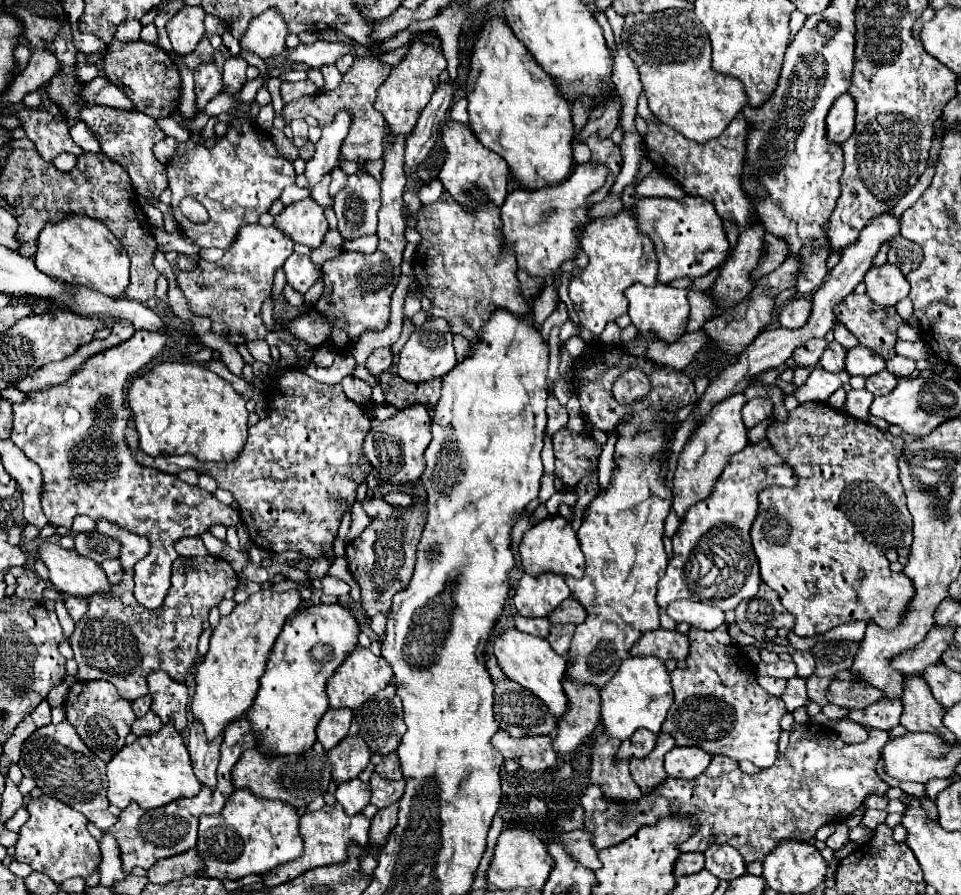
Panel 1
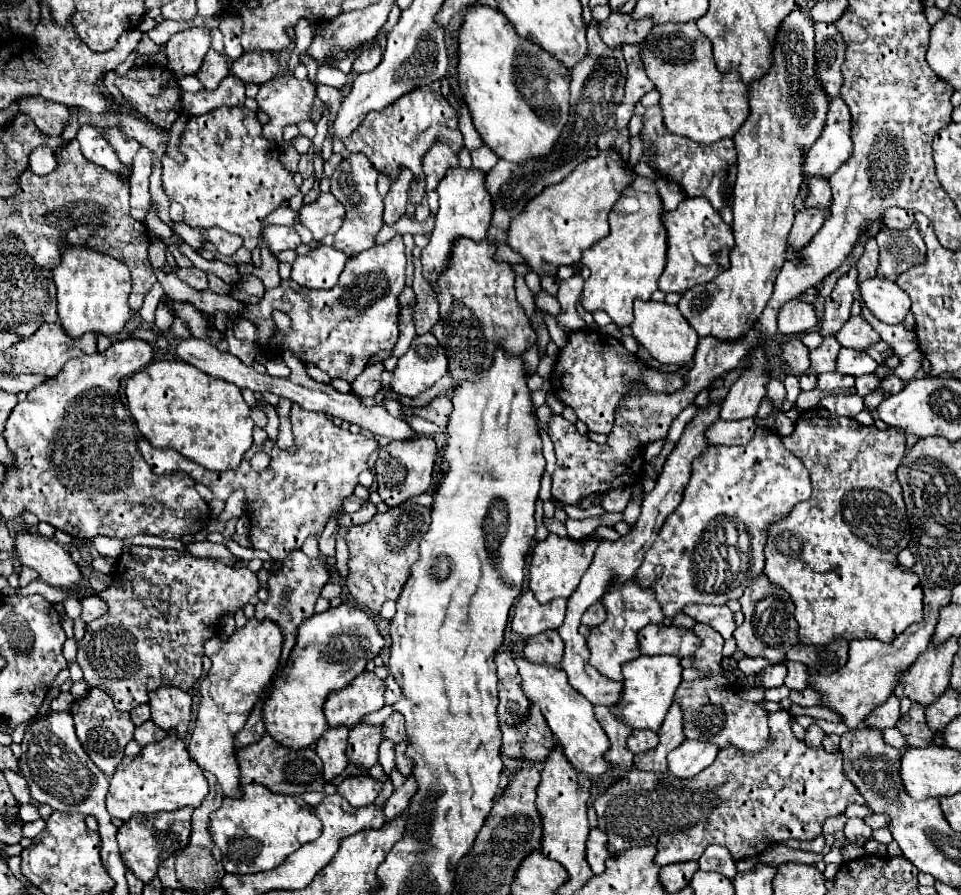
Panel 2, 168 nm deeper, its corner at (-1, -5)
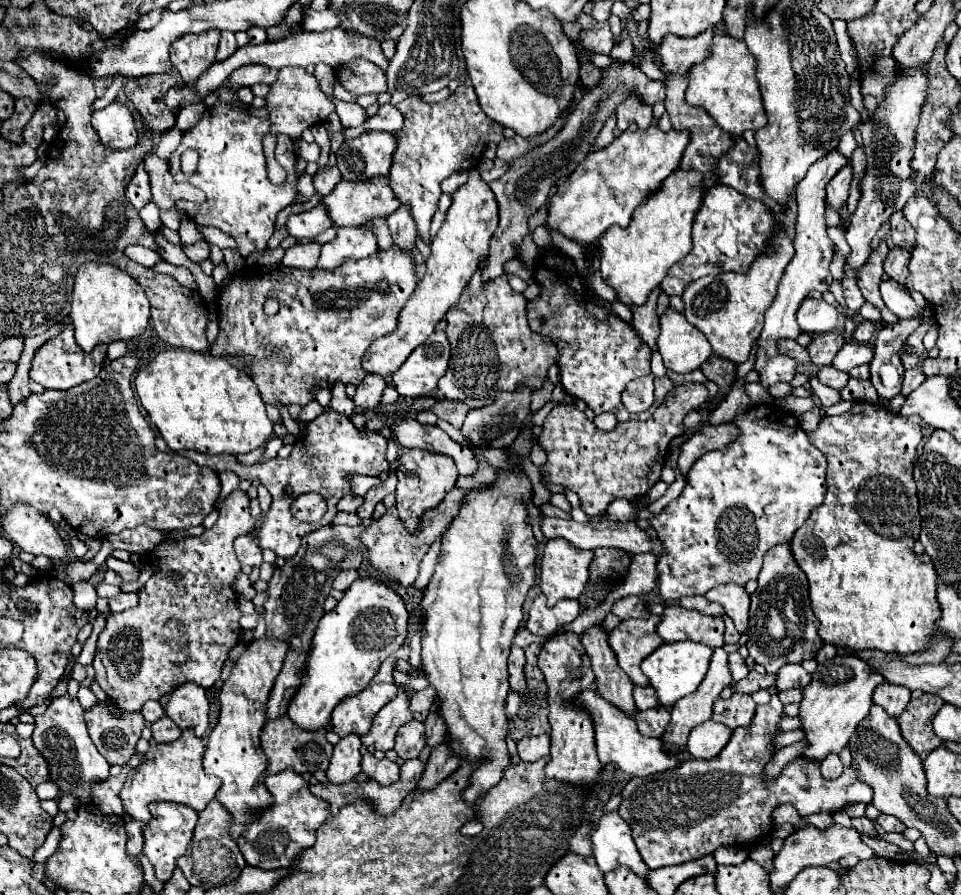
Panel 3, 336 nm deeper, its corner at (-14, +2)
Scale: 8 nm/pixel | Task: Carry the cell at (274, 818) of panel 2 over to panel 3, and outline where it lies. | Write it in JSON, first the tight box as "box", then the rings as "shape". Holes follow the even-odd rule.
{"box":[238,771,330,869],"shape":[[[282,771],[270,775],[266,777],[264,783],[272,793],[274,803],[254,815],[254,819],[242,831],[238,839],[238,847],[248,865],[260,869],[284,869],[290,867],[292,861],[296,861],[302,851],[314,845],[316,831],[330,817],[330,805],[322,799],[316,799],[310,793],[308,783],[294,771]]]}

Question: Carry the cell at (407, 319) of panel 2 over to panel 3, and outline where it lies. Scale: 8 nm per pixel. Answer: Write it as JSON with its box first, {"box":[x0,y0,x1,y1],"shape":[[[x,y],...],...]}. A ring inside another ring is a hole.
{"box":[364,169,498,375],"shape":[[[472,169],[468,181],[462,187],[458,187],[458,191],[452,195],[452,205],[446,213],[446,221],[430,243],[432,255],[426,261],[428,267],[426,275],[422,281],[418,281],[416,291],[400,311],[398,329],[392,335],[386,335],[372,343],[372,347],[366,351],[364,369],[368,373],[378,375],[394,373],[406,361],[406,357],[434,333],[436,323],[446,315],[450,305],[454,305],[460,299],[480,259],[488,253],[488,243],[496,227],[498,227],[498,203],[488,183],[480,177],[480,171]]]}

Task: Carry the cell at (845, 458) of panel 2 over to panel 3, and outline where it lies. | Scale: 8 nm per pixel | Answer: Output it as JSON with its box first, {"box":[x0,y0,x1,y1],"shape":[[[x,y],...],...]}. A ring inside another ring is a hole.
{"box":[790,401,940,653],"shape":[[[856,401],[850,413],[822,417],[814,431],[806,433],[814,447],[828,459],[826,499],[812,511],[804,527],[790,541],[792,555],[810,583],[810,603],[820,619],[818,635],[824,643],[846,649],[880,649],[916,653],[928,645],[928,637],[940,617],[936,599],[936,571],[928,557],[916,557],[912,547],[920,535],[920,513],[912,465],[922,439],[920,417],[892,415],[886,407]]]}

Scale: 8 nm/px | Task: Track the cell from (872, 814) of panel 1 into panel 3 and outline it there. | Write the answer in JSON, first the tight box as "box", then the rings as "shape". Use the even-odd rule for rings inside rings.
{"box":[852,817,876,835],"shape":[[[856,817],[852,819],[852,825],[858,833],[870,833],[870,835],[876,835],[876,827],[874,827],[874,821],[870,821],[868,817]]]}

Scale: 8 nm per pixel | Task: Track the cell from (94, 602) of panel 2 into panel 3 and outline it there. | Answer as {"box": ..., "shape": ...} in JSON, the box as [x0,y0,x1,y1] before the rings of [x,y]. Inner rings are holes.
{"box":[108,593,138,611],"shape":[[[118,593],[116,597],[112,597],[108,601],[110,605],[110,611],[124,611],[124,609],[130,609],[138,603],[138,595],[136,593]]]}

